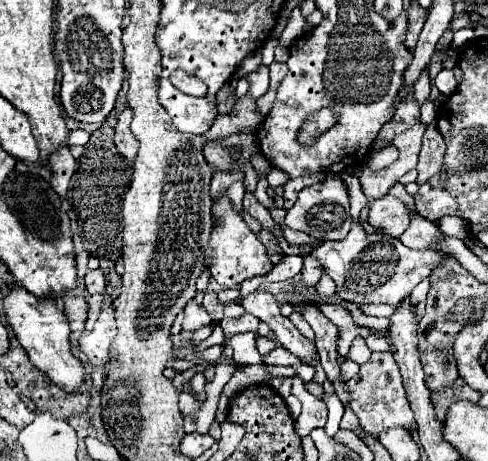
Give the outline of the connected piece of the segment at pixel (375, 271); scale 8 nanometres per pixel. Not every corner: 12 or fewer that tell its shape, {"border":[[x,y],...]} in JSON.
{"border":[[358,221],[320,261],[352,303],[398,305],[440,255]]}

